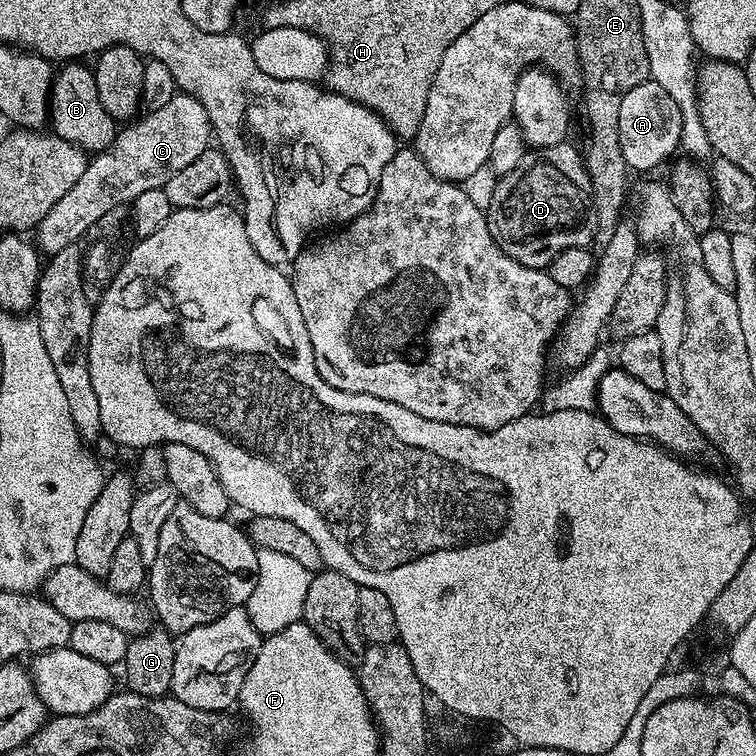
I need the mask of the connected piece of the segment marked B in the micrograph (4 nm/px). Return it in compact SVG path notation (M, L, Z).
M68 62L64 68L55 73L51 84L50 124L56 128L55 135L66 138L76 144L86 154L105 152L114 142L118 131L118 121L102 106L102 98L98 98L98 82L96 73L84 62Z

